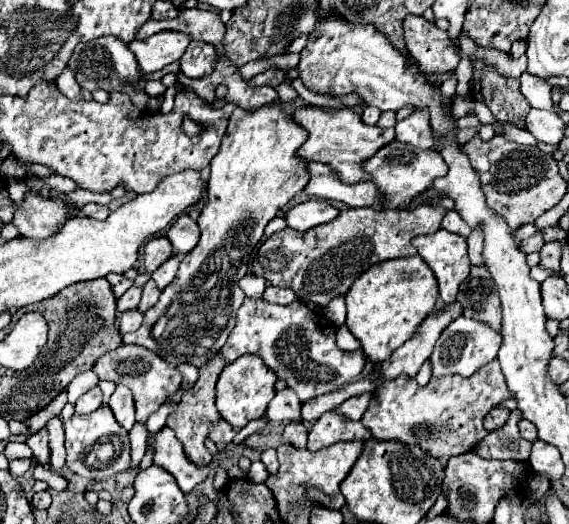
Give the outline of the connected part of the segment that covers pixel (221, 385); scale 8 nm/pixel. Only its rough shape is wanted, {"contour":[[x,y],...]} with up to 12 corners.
{"contour":[[257,355],[229,363],[217,409],[243,429],[263,417],[277,377]]}

